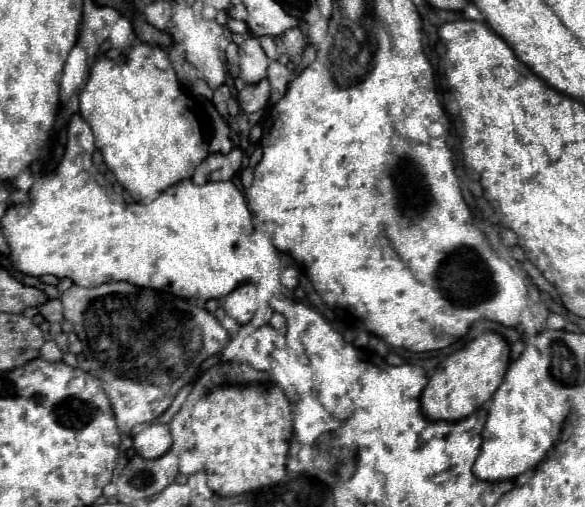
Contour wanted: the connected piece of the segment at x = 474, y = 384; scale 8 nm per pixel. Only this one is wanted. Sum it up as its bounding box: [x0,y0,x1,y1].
[420,332,510,422]

